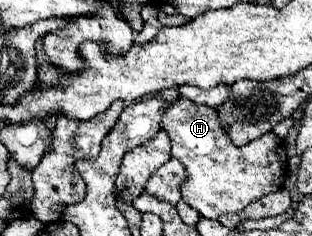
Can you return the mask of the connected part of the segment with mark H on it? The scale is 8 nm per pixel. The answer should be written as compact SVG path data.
M180 98L164 112L162 128L172 140L172 156L186 168L182 200L204 218L218 220L222 214L240 214L248 204L284 186L288 158L282 140L274 132L246 146L234 146L218 112L188 98Z

